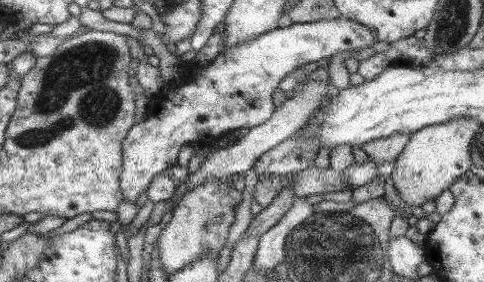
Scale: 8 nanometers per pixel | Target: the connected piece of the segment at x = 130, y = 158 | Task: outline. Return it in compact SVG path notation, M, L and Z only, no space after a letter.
M342 16L329 21L316 21L315 23L293 23L284 29L277 28L269 33L264 33L260 38L237 44L228 52L220 53L208 65L194 73L192 79L187 82L184 79L185 72L180 73L178 83L168 86L158 96L154 97L150 110L141 123L134 125L124 137L124 173L120 176L124 199L135 203L151 185L152 179L158 173L164 173L168 167L176 165L180 149L186 145L184 141L202 141L206 137L218 137L220 129L222 133L242 129L242 127L254 128L271 120L275 114L274 94L279 89L280 82L286 75L298 69L302 65L310 67L320 59L328 59L334 53L350 53L352 50L360 50L372 46L377 40L375 33L368 27L346 19Z

